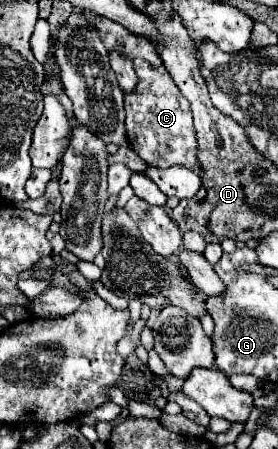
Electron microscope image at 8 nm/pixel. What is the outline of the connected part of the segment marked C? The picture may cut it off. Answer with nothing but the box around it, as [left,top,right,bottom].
[124,59,200,175]

